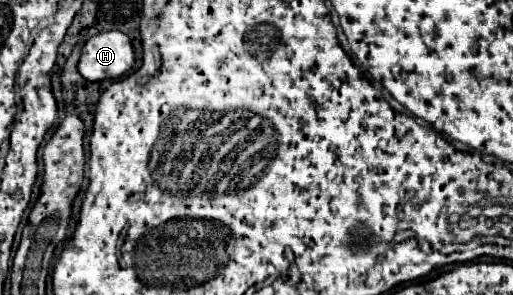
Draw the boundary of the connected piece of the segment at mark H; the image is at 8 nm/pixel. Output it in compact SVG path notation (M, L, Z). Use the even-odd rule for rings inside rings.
M106 31L90 37L82 49L78 71L88 81L120 79L136 63L132 39L122 31Z

